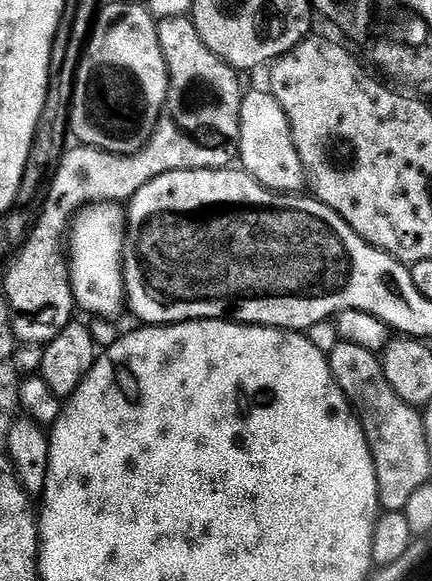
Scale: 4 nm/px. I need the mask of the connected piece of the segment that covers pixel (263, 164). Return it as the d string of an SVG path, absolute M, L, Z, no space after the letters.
M247 91L242 98L239 118L238 156L241 167L265 188L283 194L295 194L307 187L306 172L290 134L290 123L276 98L269 91Z

